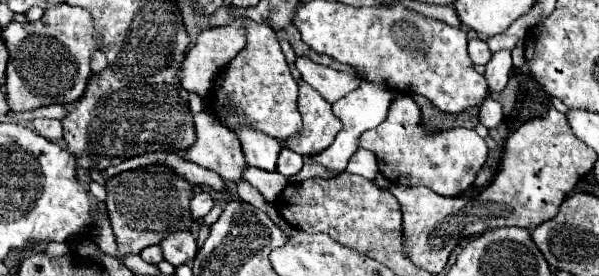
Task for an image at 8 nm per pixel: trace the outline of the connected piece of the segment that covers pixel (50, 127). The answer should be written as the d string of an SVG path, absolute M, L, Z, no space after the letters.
M35 119L33 127L45 139L61 139L63 137L63 125L59 119Z

